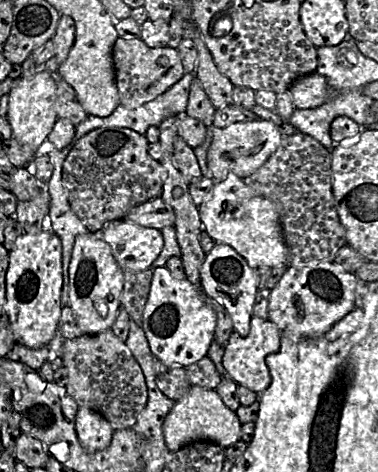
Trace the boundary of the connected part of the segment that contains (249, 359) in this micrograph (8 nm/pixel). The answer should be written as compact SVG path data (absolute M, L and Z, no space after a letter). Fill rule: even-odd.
M252 316L249 334L242 337L233 331L225 345L223 366L226 374L238 385L245 386L261 395L271 384L271 376L265 358L269 354L277 353L280 345L281 332L278 327L269 319Z

